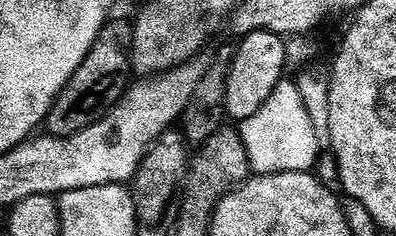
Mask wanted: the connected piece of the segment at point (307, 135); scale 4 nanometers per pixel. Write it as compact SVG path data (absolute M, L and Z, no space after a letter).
M283 79L272 91L268 102L256 115L242 121L238 130L248 151L251 170L257 176L311 172L315 168L318 153L322 151L298 84L292 79Z

